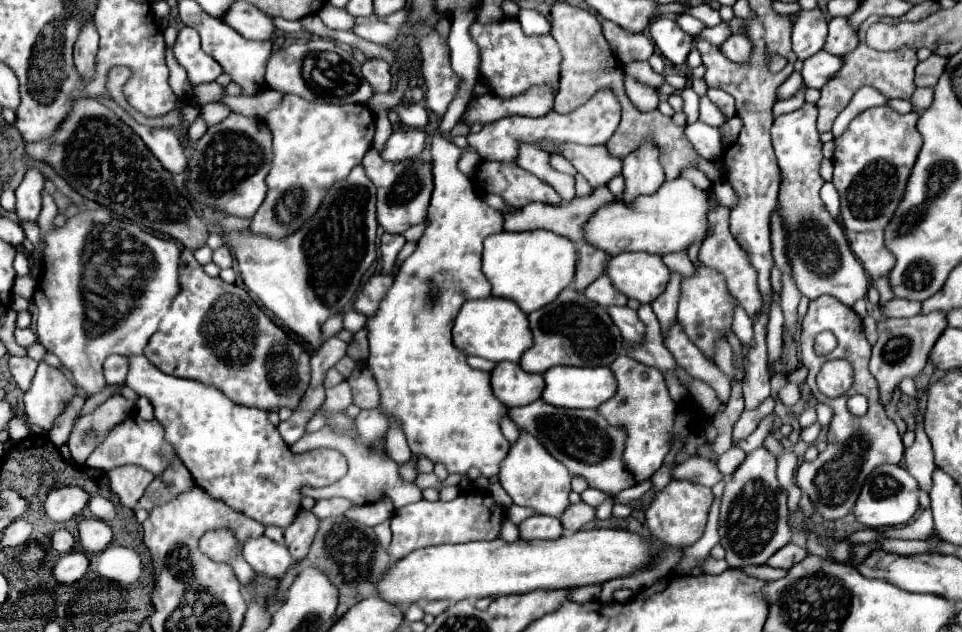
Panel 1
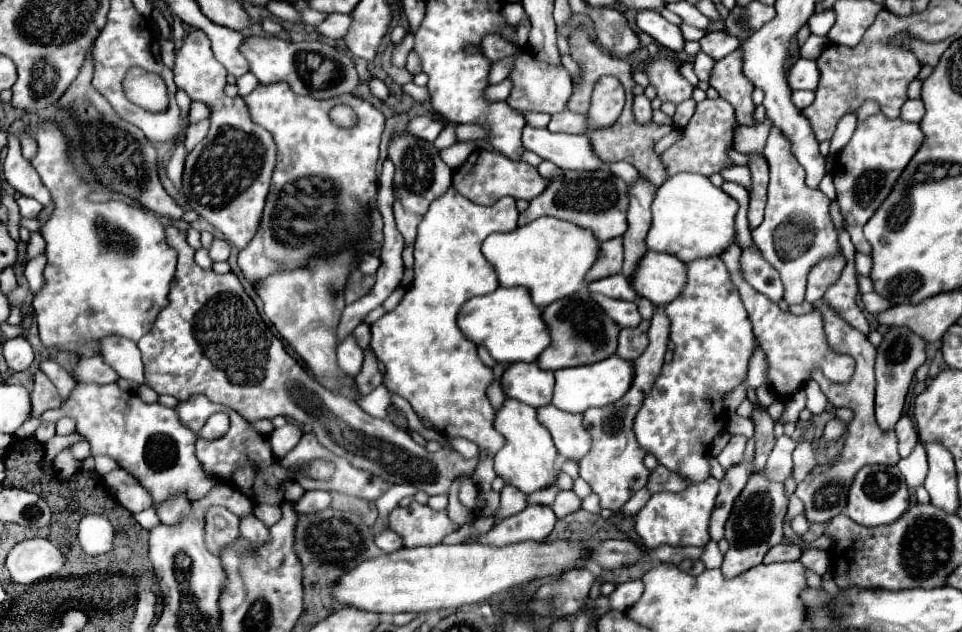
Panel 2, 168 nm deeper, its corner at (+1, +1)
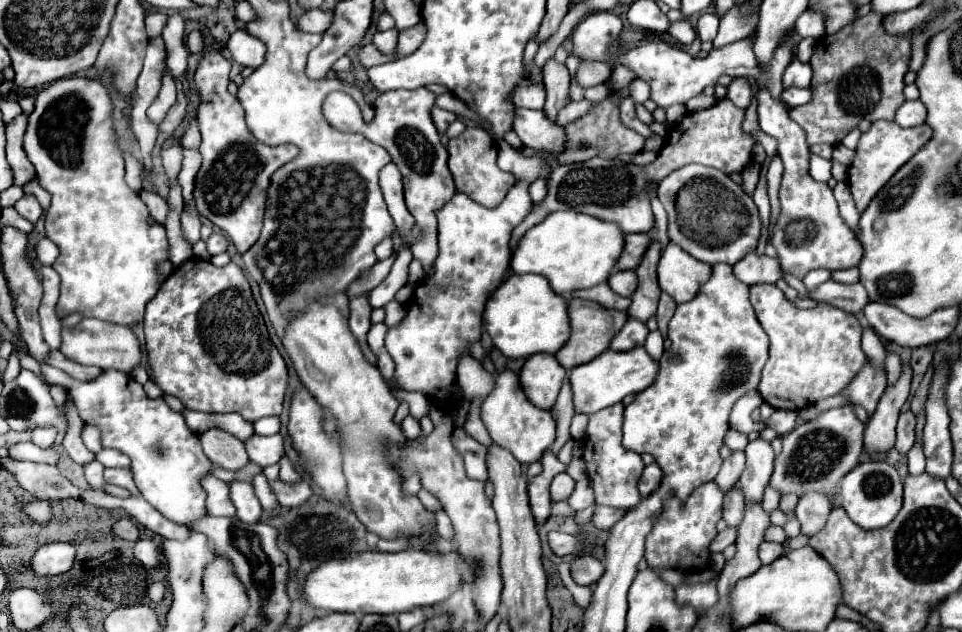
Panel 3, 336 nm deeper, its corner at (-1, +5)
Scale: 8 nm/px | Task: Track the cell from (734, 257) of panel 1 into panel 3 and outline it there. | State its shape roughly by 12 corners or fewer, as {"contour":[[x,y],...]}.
{"contour":[[749,287],[769,335],[759,393],[799,411],[863,367],[861,323]]}

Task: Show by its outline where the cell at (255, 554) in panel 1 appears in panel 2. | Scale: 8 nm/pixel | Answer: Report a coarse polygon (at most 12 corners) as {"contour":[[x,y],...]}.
{"contour":[[255,515],[241,517],[241,535],[265,543],[269,529]]}

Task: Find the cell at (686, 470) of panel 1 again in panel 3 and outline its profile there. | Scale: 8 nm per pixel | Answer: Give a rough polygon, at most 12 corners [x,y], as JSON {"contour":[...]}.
{"contour":[[647,465],[639,479],[639,493],[649,497],[661,485],[663,471]]}

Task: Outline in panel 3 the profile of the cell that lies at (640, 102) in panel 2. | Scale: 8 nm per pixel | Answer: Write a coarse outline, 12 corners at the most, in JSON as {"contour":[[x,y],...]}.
{"contour":[[625,97],[621,121],[645,139],[651,137],[649,125],[637,119],[635,101]]}

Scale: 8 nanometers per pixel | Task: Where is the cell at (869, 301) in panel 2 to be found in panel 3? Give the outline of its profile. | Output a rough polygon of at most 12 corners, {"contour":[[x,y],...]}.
{"contour":[[827,281],[809,297],[859,315],[871,299],[861,283]]}

